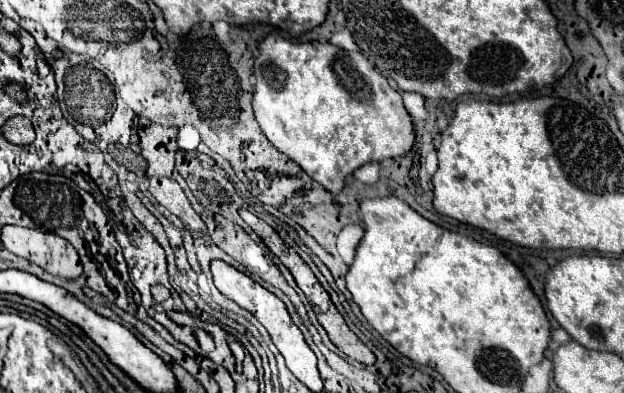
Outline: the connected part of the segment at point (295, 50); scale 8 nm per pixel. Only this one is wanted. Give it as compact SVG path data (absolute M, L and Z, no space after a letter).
M277 33L269 35L267 39L263 39L259 43L259 57L255 61L255 77L257 77L257 83L255 83L255 97L253 97L253 111L255 111L255 119L261 127L261 131L265 133L265 137L269 139L269 143L281 151L283 155L287 155L291 161L295 161L311 179L315 179L319 185L323 185L327 191L331 191L333 195L337 195L343 185L345 185L345 179L359 167L363 167L365 163L381 163L383 159L399 159L403 155L407 155L413 147L413 141L415 141L415 129L413 129L413 119L411 115L405 111L403 107L403 97L387 83L387 79L375 71L375 67L359 53L359 51L345 51L345 49L339 49L331 43L295 43L295 41L289 41Z

